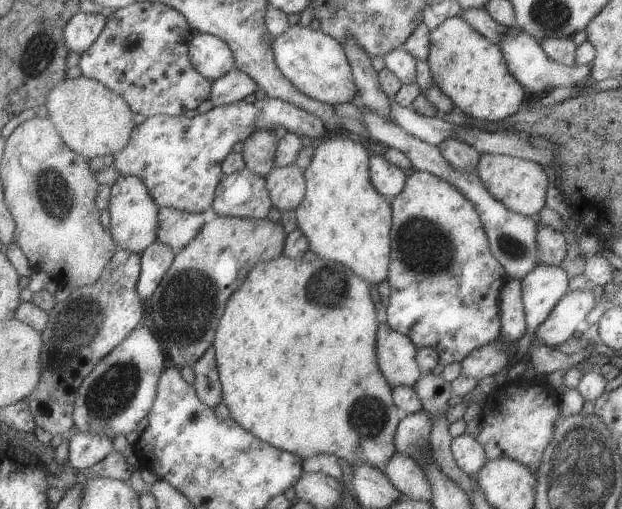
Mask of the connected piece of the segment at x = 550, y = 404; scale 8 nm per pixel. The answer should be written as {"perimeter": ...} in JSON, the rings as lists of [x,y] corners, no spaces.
{"perimeter":[[[521,378],[497,385],[481,403],[479,417],[482,420],[481,430],[474,436],[477,444],[483,448],[487,460],[507,459],[516,460],[519,464],[537,472],[543,449],[550,443],[553,436],[554,420],[560,414],[559,395],[548,384],[535,380]]]}

